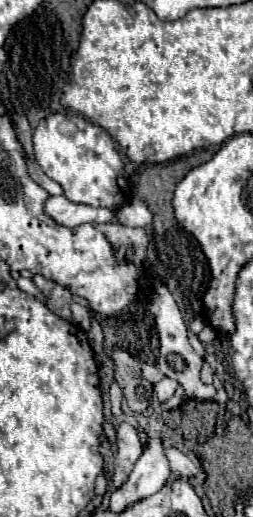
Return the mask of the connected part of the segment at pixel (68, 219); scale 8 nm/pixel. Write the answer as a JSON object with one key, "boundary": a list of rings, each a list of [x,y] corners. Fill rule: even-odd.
{"boundary":[[[64,195],[60,197],[50,197],[46,201],[46,213],[58,221],[60,225],[66,227],[78,227],[82,223],[110,223],[114,219],[114,213],[106,207],[92,207],[92,205],[84,205],[84,203],[74,203],[70,199],[66,199]]]}

